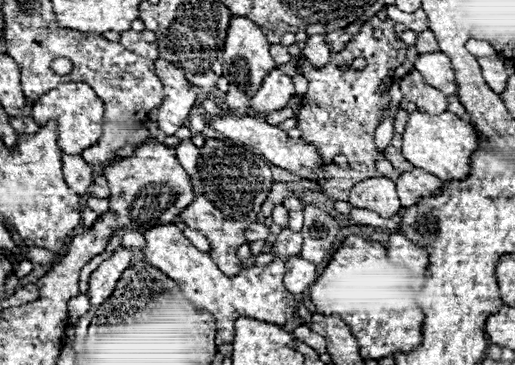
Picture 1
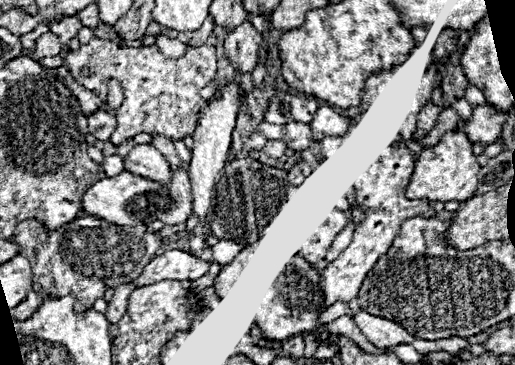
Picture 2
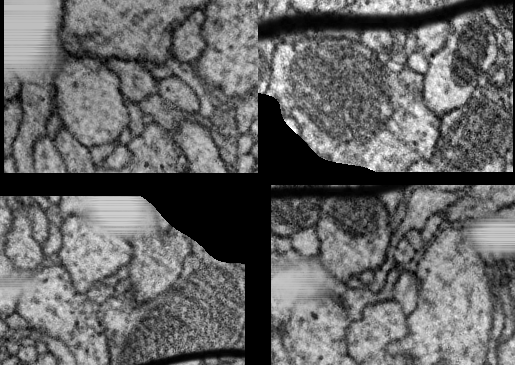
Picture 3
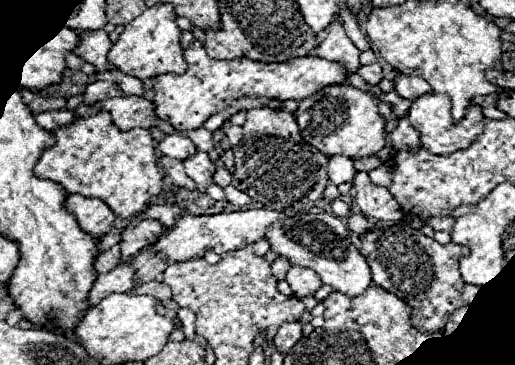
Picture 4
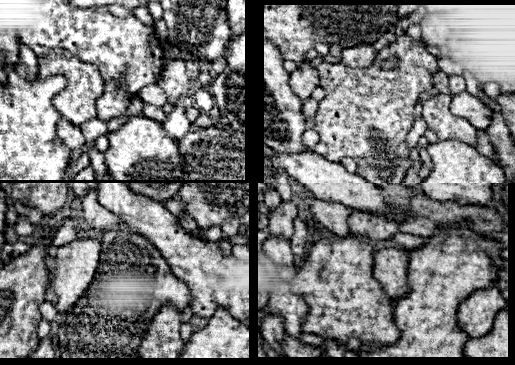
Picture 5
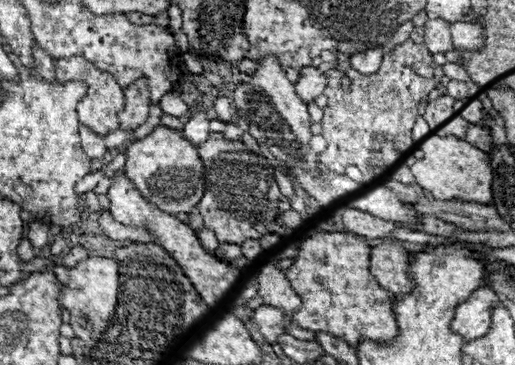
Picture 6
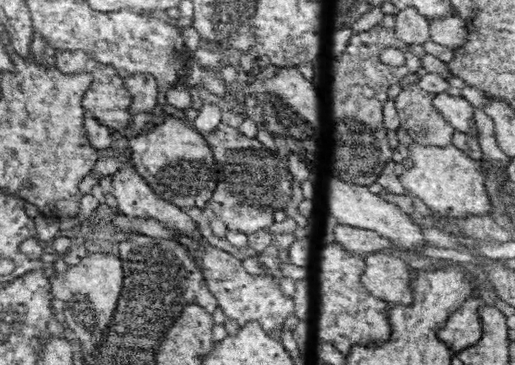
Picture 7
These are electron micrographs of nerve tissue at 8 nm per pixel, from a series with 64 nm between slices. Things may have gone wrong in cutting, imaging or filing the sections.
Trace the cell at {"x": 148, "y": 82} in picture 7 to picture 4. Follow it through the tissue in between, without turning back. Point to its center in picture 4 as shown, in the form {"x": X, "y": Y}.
{"x": 404, "y": 137}

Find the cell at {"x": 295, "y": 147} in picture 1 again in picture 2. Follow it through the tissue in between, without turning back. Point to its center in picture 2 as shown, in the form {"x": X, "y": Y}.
{"x": 212, "y": 140}

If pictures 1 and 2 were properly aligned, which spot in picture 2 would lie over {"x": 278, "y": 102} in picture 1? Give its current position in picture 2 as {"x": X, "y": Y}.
{"x": 162, "y": 161}

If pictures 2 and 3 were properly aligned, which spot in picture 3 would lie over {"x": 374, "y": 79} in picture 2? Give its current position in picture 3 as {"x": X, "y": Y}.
{"x": 7, "y": 235}

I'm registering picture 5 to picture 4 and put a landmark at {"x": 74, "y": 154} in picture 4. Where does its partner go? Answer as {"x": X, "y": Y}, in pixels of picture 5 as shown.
{"x": 359, "y": 324}

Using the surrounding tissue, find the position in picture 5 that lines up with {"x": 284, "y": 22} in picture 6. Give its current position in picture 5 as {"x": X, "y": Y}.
{"x": 280, "y": 15}

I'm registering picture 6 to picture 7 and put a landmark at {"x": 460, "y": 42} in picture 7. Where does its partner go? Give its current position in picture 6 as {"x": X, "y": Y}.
{"x": 482, "y": 52}

